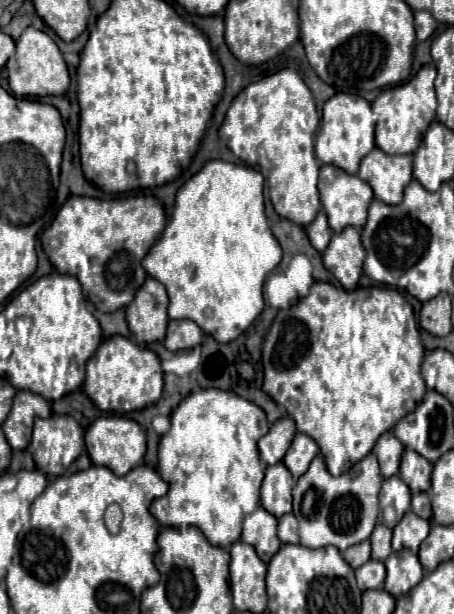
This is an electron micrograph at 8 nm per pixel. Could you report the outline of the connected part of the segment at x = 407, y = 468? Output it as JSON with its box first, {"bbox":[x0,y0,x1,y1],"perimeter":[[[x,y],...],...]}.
{"bbox":[399,449,433,493],"perimeter":[[[405,449],[403,457],[401,457],[401,469],[399,469],[399,477],[407,483],[407,487],[415,493],[415,491],[427,491],[431,481],[431,469],[433,465],[423,459],[423,455],[419,455],[417,451]]]}

